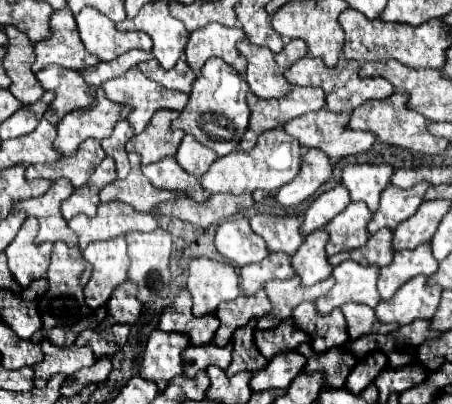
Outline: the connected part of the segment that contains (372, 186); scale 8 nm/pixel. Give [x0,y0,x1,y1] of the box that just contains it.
[342,165,394,213]

